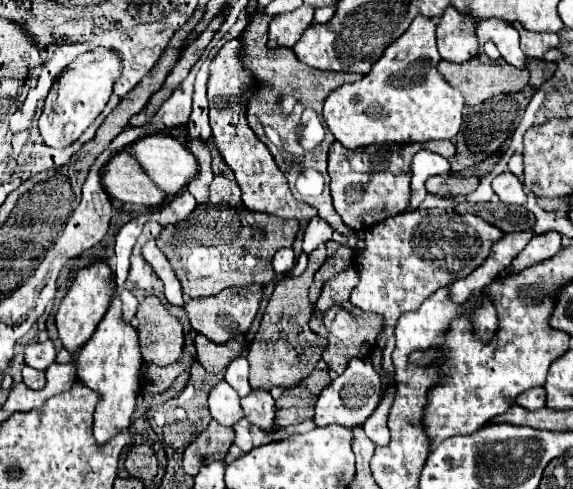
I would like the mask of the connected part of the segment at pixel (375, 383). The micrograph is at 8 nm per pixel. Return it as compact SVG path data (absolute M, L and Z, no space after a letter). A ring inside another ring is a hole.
M351 358L347 362L347 368L341 376L337 376L319 396L317 406L315 406L315 424L317 426L331 426L331 424L339 424L345 428L355 428L361 426L367 416L371 416L371 412L377 408L381 400L381 380L375 372L375 368L371 366L371 358Z

